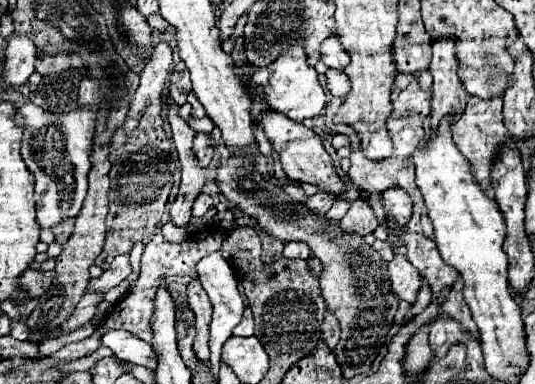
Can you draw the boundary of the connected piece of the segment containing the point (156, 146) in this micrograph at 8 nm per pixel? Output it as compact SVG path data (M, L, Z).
M161 41L153 47L151 61L141 69L141 83L133 95L131 109L127 113L125 125L115 131L111 139L111 171L109 171L109 213L105 217L107 237L103 251L95 259L95 265L107 269L113 257L123 255L133 249L137 241L147 243L157 231L157 225L165 213L167 197L173 185L173 175L177 169L177 157L173 143L163 131L161 119L161 91L167 81L171 67L171 47Z

